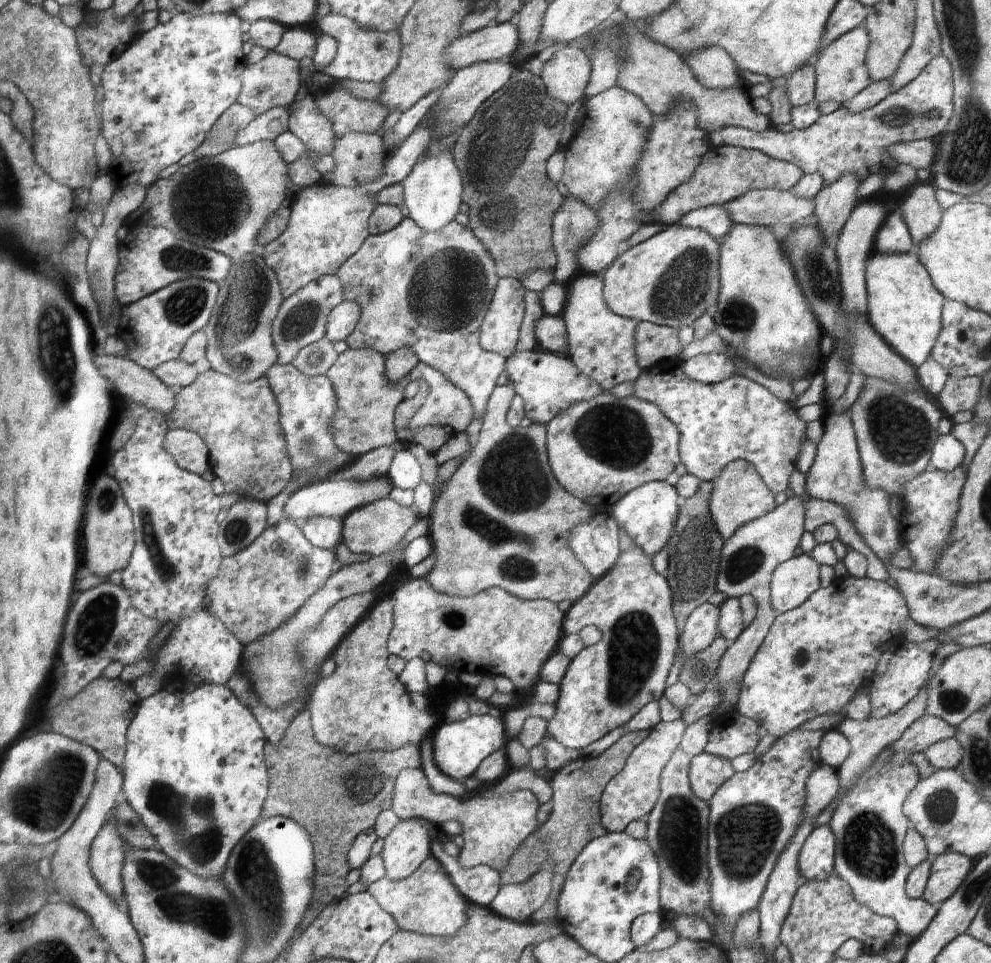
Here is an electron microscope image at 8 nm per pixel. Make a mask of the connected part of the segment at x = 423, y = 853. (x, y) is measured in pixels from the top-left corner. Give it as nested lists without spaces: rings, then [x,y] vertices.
[[[418,817],[400,819],[384,839],[380,858],[384,860],[386,878],[408,878],[430,856],[430,830]]]

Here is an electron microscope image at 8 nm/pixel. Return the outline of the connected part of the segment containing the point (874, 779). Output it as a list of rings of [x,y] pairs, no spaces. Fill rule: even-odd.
[[[922,714],[918,720],[915,720],[905,731],[900,740],[884,748],[878,758],[868,766],[868,770],[856,780],[856,784],[840,796],[829,826],[837,837],[836,863],[834,864],[834,873],[849,884],[853,890],[854,897],[860,904],[866,905],[872,912],[880,916],[888,916],[890,919],[897,920],[898,928],[901,934],[908,938],[908,943],[918,939],[922,932],[929,928],[933,922],[934,916],[937,916],[940,905],[930,904],[921,898],[910,898],[906,896],[906,881],[911,874],[909,865],[904,858],[903,842],[906,832],[910,826],[909,817],[906,816],[904,804],[906,797],[921,782],[916,764],[911,761],[911,755],[916,752],[926,752],[932,744],[953,738],[957,732],[957,727],[948,724],[942,718],[936,718],[932,714]]]

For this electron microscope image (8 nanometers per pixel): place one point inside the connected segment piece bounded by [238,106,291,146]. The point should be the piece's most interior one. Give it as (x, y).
(267, 126)

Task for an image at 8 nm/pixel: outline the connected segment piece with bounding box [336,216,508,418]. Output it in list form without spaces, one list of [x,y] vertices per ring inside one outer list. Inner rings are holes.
[[[408,216],[404,217],[392,230],[370,236],[370,238],[362,244],[360,250],[349,260],[346,260],[346,263],[336,272],[336,276],[338,276],[340,284],[342,284],[345,298],[354,297],[358,306],[360,306],[361,316],[358,320],[356,330],[345,340],[350,348],[373,348],[376,352],[381,352],[383,355],[392,354],[399,348],[408,348],[421,363],[430,365],[432,368],[446,373],[446,376],[449,377],[458,388],[461,388],[462,392],[466,393],[466,396],[469,396],[470,404],[473,404],[473,418],[483,418],[490,395],[497,386],[496,380],[505,369],[505,364],[508,362],[508,359],[505,356],[486,351],[482,348],[480,343],[481,324],[485,320],[485,315],[489,314],[501,278],[498,276],[497,260],[494,260],[493,253],[490,252],[489,248],[486,248],[486,245],[480,238],[474,236],[474,232],[472,232],[468,225],[462,226],[458,222],[450,222],[449,226],[442,228],[440,232],[428,232],[428,230],[420,228],[412,218]]]

